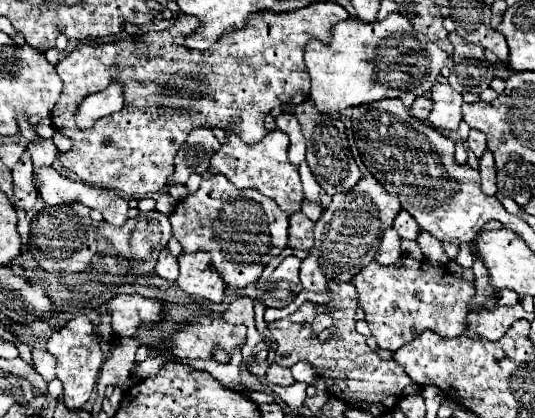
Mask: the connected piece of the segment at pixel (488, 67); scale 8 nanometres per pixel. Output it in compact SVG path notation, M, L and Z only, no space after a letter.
M456 32L448 34L448 40L454 46L454 66L450 70L448 82L458 92L476 92L480 94L490 86L490 80L494 76L492 64L486 60L484 50L476 44L464 42Z

